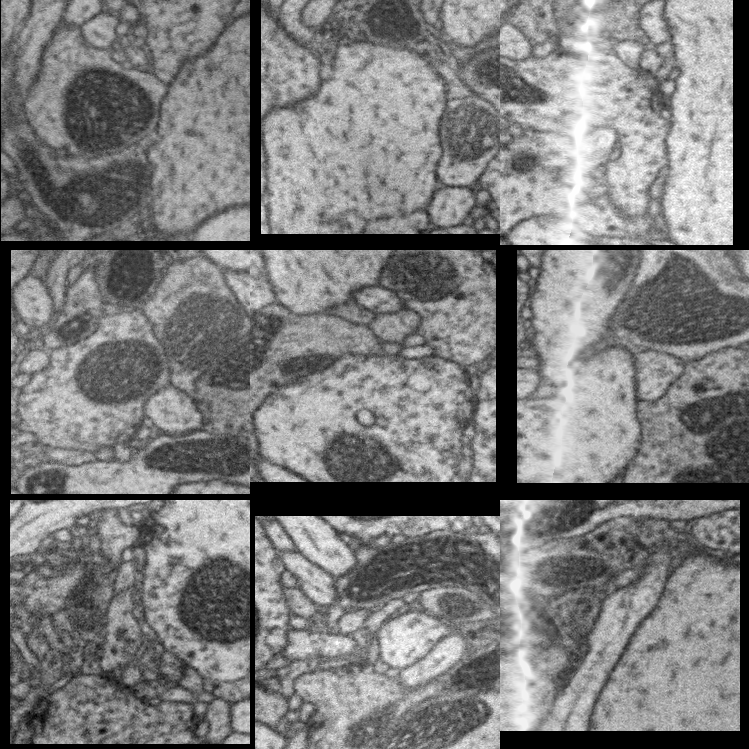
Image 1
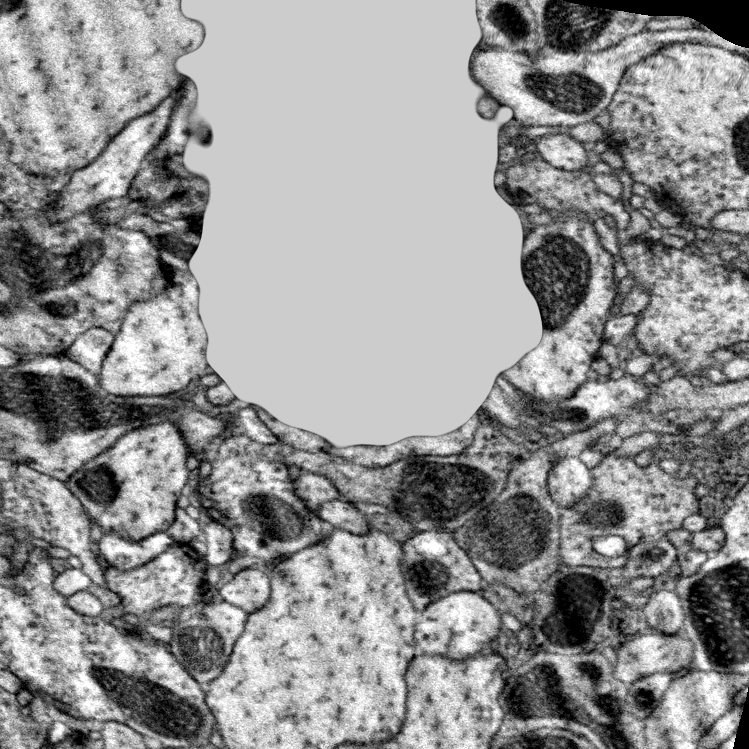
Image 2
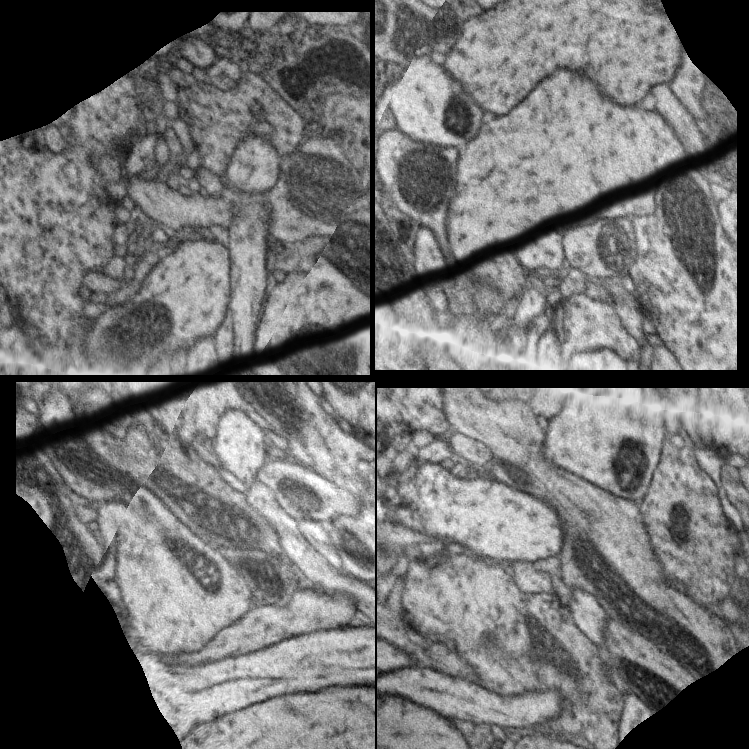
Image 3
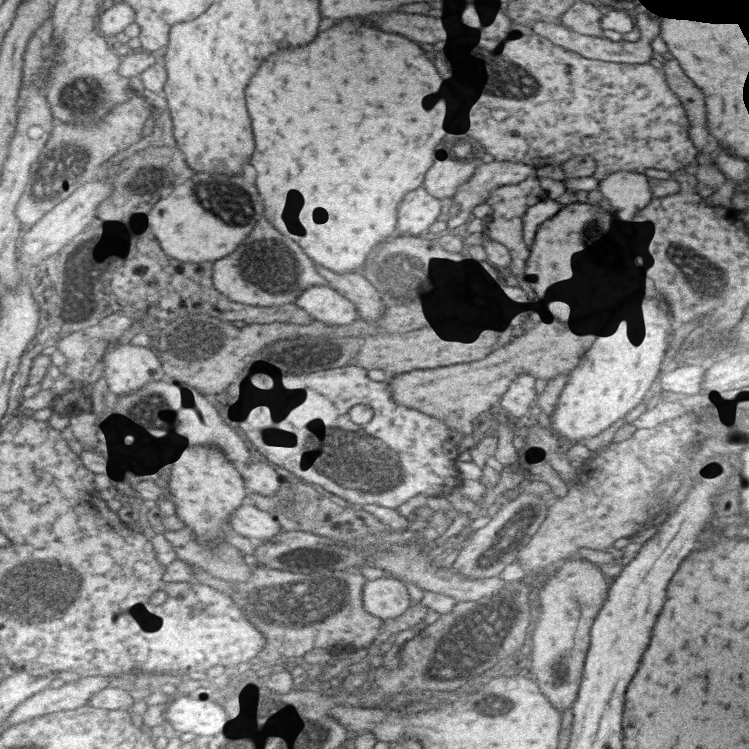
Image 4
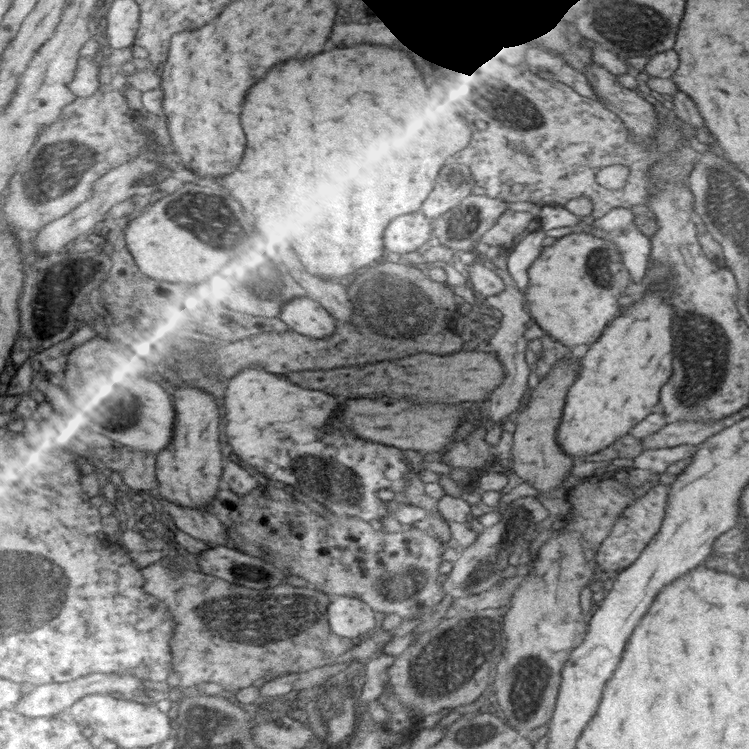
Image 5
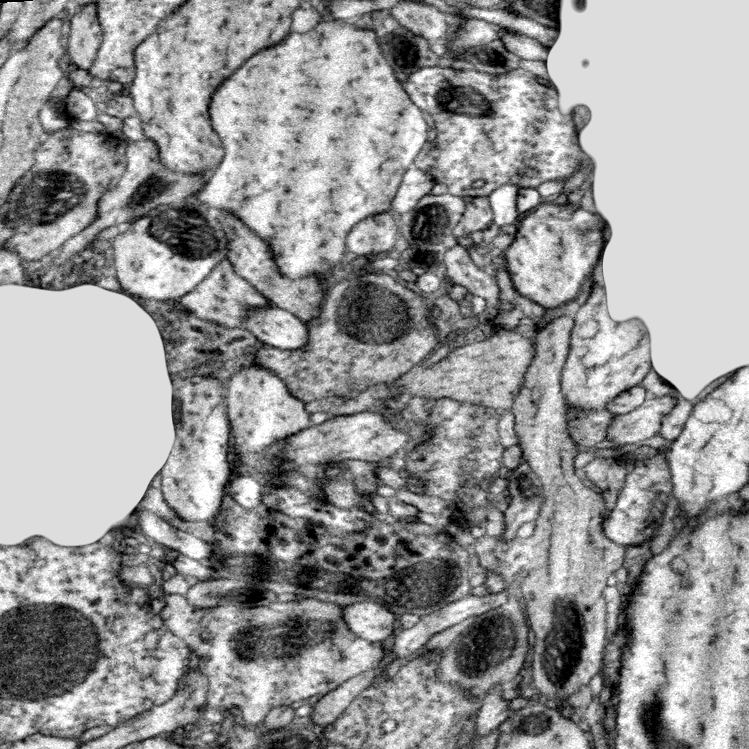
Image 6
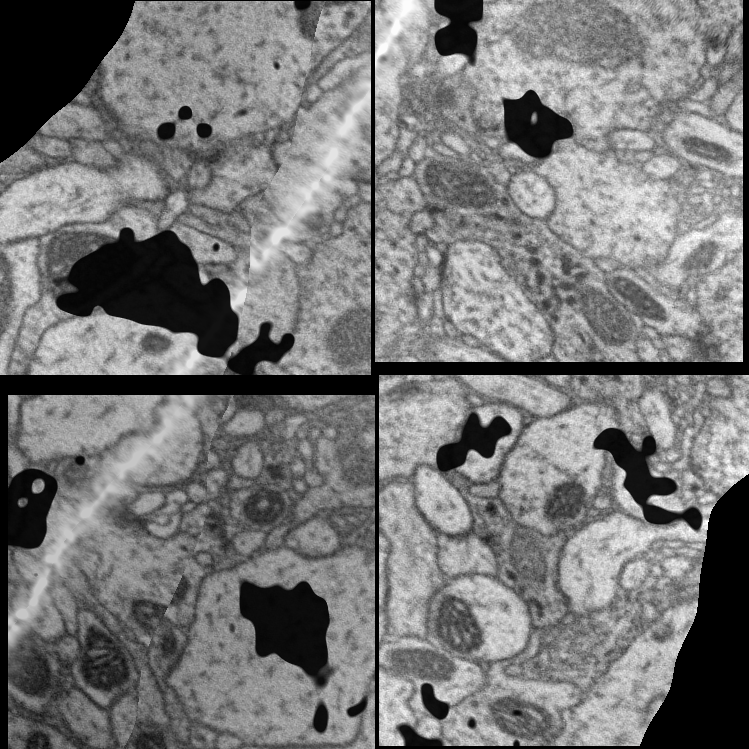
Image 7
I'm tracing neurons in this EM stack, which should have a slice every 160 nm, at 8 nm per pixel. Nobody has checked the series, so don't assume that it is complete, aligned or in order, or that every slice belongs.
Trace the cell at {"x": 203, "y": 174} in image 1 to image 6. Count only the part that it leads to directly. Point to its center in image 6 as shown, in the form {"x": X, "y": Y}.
{"x": 237, "y": 9}

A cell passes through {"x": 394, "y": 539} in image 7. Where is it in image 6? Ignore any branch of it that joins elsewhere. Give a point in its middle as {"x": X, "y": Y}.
{"x": 251, "y": 259}

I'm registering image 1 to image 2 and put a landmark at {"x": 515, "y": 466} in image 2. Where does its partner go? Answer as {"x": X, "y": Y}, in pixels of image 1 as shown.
{"x": 211, "y": 396}

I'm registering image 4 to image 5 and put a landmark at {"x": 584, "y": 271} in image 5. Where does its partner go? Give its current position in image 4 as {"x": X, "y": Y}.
{"x": 587, "y": 232}

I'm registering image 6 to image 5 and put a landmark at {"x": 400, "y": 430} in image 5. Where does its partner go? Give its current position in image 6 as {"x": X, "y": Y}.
{"x": 403, "y": 434}

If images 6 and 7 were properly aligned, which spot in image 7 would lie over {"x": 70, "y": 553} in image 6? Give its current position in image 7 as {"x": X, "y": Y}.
{"x": 735, "y": 427}

